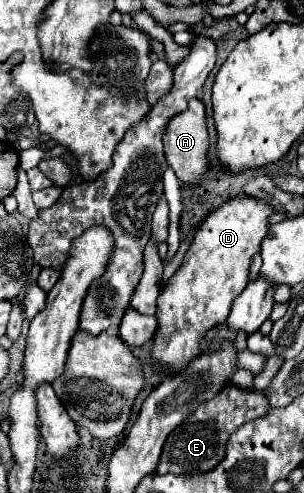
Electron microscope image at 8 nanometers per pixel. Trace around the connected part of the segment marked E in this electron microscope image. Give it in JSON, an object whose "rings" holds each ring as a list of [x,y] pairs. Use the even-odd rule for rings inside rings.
{"rings":[[[235,384],[223,386],[223,390],[219,390],[211,400],[205,400],[199,406],[195,406],[193,414],[167,436],[157,472],[193,476],[193,474],[213,470],[225,458],[225,444],[227,444],[229,436],[239,426],[253,420],[257,416],[257,412],[259,412],[259,418],[263,418],[269,410],[271,410],[271,406],[263,392],[243,390],[243,388],[237,388]]]}

